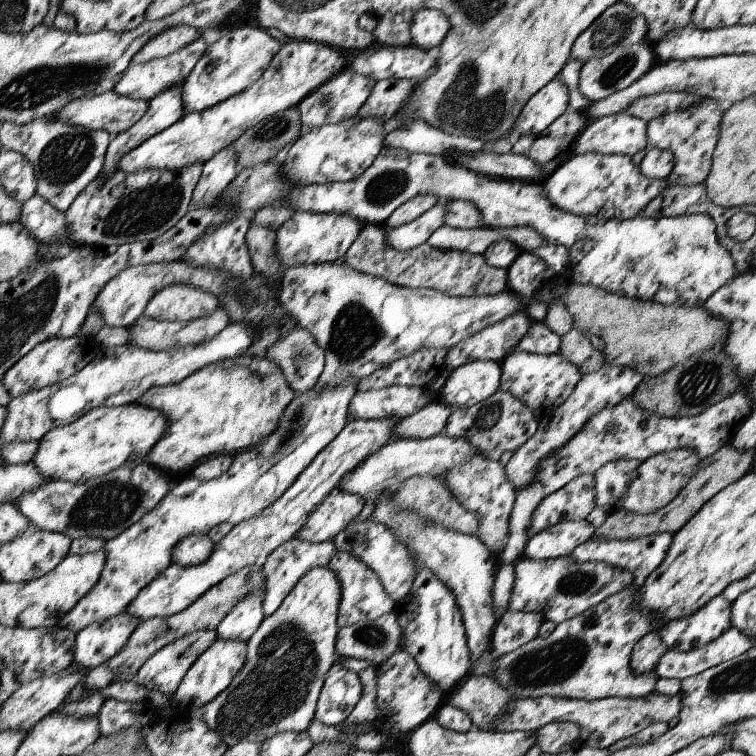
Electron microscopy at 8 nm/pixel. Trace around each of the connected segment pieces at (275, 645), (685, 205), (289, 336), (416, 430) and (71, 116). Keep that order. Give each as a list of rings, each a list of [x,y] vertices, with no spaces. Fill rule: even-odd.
[[[327,565],[324,567],[317,567],[308,570],[296,582],[296,586],[290,590],[288,596],[282,605],[272,614],[272,616],[268,616],[265,620],[258,626],[258,630],[254,632],[254,635],[247,641],[248,650],[246,656],[246,662],[244,667],[236,674],[236,677],[230,682],[228,689],[225,689],[223,692],[220,692],[219,696],[216,696],[214,700],[210,700],[208,704],[204,704],[204,706],[200,706],[196,712],[194,708],[190,708],[190,710],[186,710],[190,719],[194,719],[198,717],[201,719],[212,732],[216,732],[217,736],[220,736],[221,740],[224,740],[224,743],[228,747],[234,747],[236,744],[241,743],[242,741],[264,741],[268,738],[272,738],[274,734],[280,734],[280,732],[303,732],[307,731],[308,726],[310,726],[310,722],[315,719],[315,711],[317,708],[317,701],[323,688],[324,682],[328,674],[333,670],[335,666],[335,658],[336,658],[336,636],[339,632],[338,622],[338,610],[340,610],[340,598],[342,598],[342,588],[340,588],[340,580],[336,578],[336,572],[332,570],[332,568],[328,568]]]
[[[704,184],[666,187],[643,208],[638,216],[657,219],[702,213],[714,218],[718,205],[709,199]]]
[[[294,322],[292,330],[270,344],[266,358],[280,366],[287,384],[295,394],[311,390],[325,368],[325,353],[312,334]]]
[[[439,399],[432,400],[416,414],[396,422],[392,430],[392,439],[396,438],[433,438],[443,433],[446,422],[457,407],[443,404]]]
[[[108,90],[93,98],[84,97],[71,101],[60,111],[54,113],[56,120],[62,120],[66,124],[74,124],[88,128],[90,130],[104,130],[110,136],[115,137],[126,130],[130,130],[136,122],[139,122],[148,111],[149,102],[141,99],[132,99],[123,95],[118,95],[113,90]]]

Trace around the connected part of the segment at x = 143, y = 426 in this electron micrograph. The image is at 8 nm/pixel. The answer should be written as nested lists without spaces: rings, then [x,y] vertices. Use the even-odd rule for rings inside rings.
[[[142,404],[94,408],[71,424],[58,426],[44,434],[38,441],[32,464],[49,481],[86,483],[127,463],[145,463],[148,452],[166,430],[168,420],[162,416],[162,412]]]

